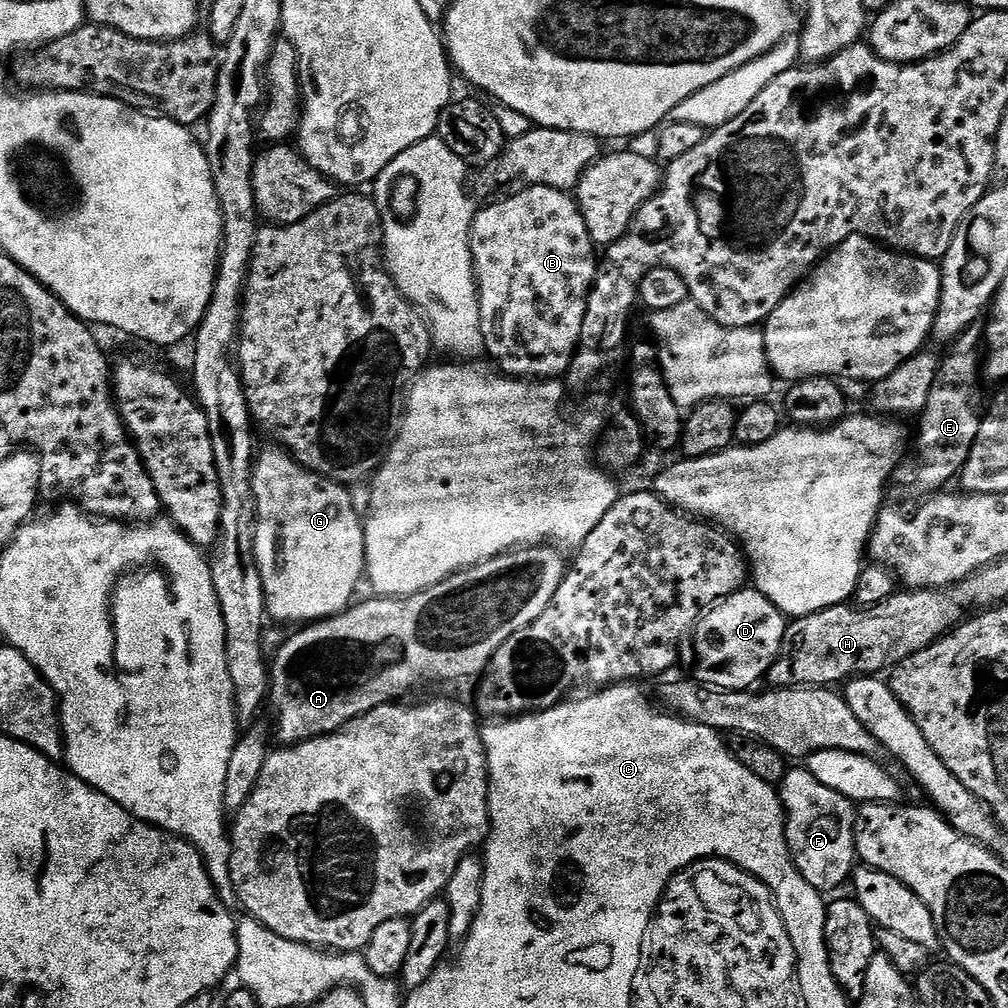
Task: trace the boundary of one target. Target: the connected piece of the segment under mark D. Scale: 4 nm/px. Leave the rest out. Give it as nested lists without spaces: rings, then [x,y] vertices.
[[[748,586],[708,609],[694,629],[696,640],[695,679],[714,688],[742,692],[767,677],[770,666],[780,655],[786,617],[772,603]]]

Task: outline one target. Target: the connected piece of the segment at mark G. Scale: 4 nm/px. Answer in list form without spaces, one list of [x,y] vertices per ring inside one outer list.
[[[268,446],[264,453],[255,457],[252,465],[252,493],[256,499],[256,537],[252,543],[252,553],[256,559],[258,574],[264,587],[264,597],[268,607],[267,615],[272,616],[280,624],[296,624],[292,626],[307,626],[317,620],[328,620],[332,616],[338,616],[347,610],[353,603],[352,595],[356,592],[360,580],[365,579],[366,565],[364,562],[364,525],[362,523],[361,513],[356,513],[356,504],[352,501],[352,496],[347,487],[342,484],[335,484],[332,480],[323,480],[318,474],[308,472],[303,466],[288,455],[278,446]]]

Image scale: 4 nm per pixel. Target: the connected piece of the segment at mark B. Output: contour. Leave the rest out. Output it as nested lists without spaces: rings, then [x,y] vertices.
[[[534,185],[521,193],[514,194],[505,200],[496,203],[485,203],[477,211],[469,232],[470,254],[473,258],[472,273],[476,275],[476,297],[480,300],[480,340],[486,351],[492,355],[492,360],[497,369],[509,378],[519,378],[529,382],[543,382],[563,377],[572,364],[572,355],[576,353],[576,347],[582,334],[582,318],[586,318],[586,306],[588,305],[588,291],[592,289],[592,283],[596,277],[596,265],[598,252],[594,247],[584,216],[580,212],[580,206],[567,191],[551,189],[550,186]]]

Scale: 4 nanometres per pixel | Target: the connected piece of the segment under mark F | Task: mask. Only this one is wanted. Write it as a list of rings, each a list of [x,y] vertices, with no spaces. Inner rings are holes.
[[[789,767],[784,773],[784,779],[778,785],[778,795],[781,804],[784,806],[784,833],[788,839],[788,848],[792,851],[792,860],[796,863],[796,868],[802,874],[802,878],[806,878],[806,882],[810,882],[810,886],[814,886],[822,894],[829,894],[835,888],[840,888],[849,883],[850,877],[857,867],[858,857],[856,854],[856,808],[853,801],[847,800],[842,794],[838,794],[838,790],[830,790],[830,786],[822,786],[822,782],[818,782],[818,778],[814,778],[814,774],[808,772],[807,767],[800,768]]]

